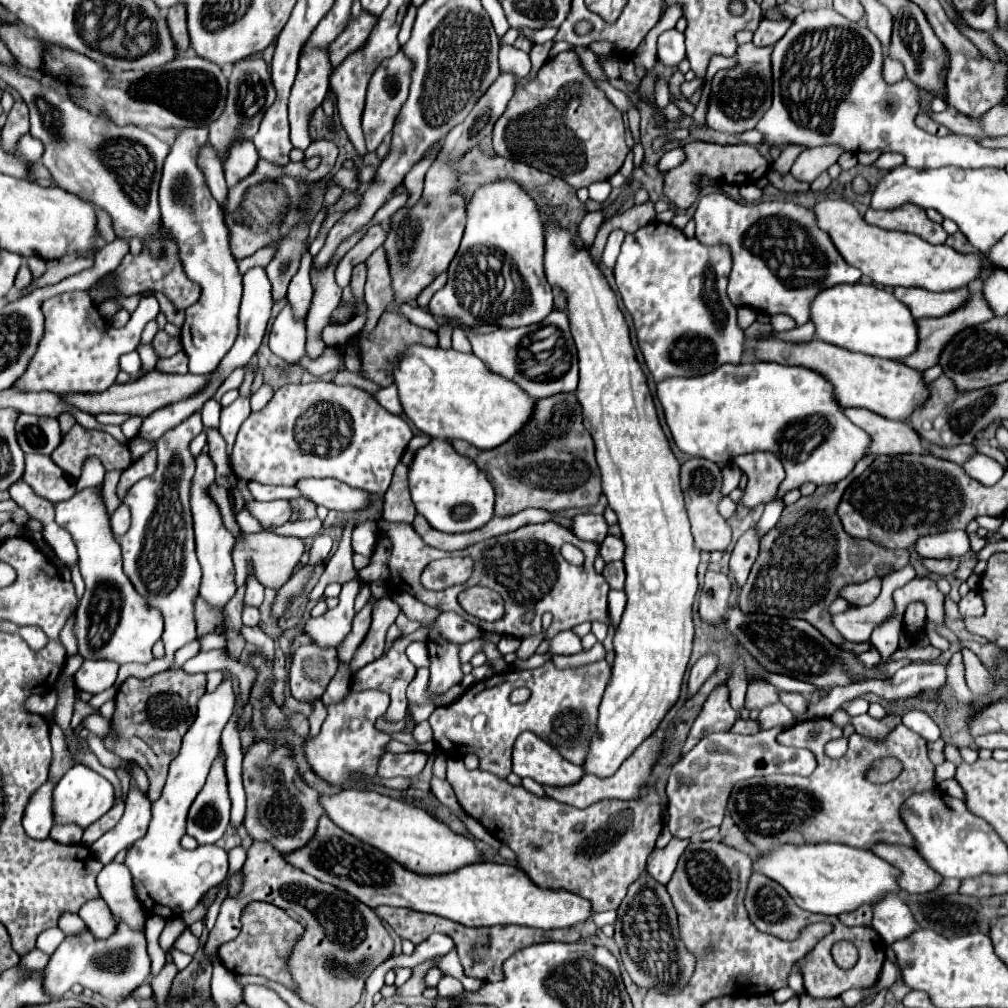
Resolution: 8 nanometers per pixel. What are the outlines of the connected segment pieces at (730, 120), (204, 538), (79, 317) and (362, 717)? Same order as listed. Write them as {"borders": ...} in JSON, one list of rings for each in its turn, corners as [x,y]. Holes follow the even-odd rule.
{"borders":[[[[745,43],[737,47],[737,65],[731,69],[721,69],[711,83],[711,99],[707,105],[707,125],[723,133],[739,133],[753,129],[763,113],[771,107],[773,97],[773,73],[771,73],[771,45],[755,47]]],[[[201,453],[195,458],[196,470],[191,481],[191,513],[193,513],[193,527],[195,527],[195,545],[197,545],[197,559],[203,569],[201,579],[201,597],[213,607],[225,607],[235,593],[235,569],[231,561],[231,549],[235,549],[235,535],[223,525],[223,517],[219,507],[209,495],[209,487],[215,483],[215,465],[209,455]]],[[[85,291],[63,293],[43,301],[41,311],[45,315],[45,333],[37,345],[35,357],[31,357],[23,377],[19,377],[13,387],[17,391],[53,391],[57,395],[73,391],[99,393],[111,387],[119,373],[119,357],[137,349],[145,325],[159,313],[159,303],[151,294],[152,291],[142,294],[147,297],[139,301],[129,323],[121,329],[115,329],[109,321],[99,317],[97,305]]],[[[349,691],[345,701],[331,705],[329,715],[321,727],[321,733],[313,739],[307,739],[303,745],[305,759],[311,771],[325,779],[331,787],[343,787],[349,783],[351,787],[367,787],[363,777],[377,775],[377,763],[384,754],[384,748],[391,741],[391,735],[375,729],[375,721],[389,707],[387,693],[381,691]],[[359,775],[359,779],[353,779]]]]}

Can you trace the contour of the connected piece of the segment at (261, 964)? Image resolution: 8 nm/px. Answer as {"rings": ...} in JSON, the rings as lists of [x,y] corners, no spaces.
{"rings":[[[255,901],[255,903],[249,903],[249,905],[243,907],[241,923],[243,923],[241,933],[233,941],[219,947],[221,963],[231,973],[265,975],[267,979],[279,981],[285,987],[293,989],[293,983],[291,983],[293,979],[291,979],[291,975],[287,971],[285,957],[289,955],[291,947],[297,943],[297,939],[303,933],[301,923],[291,919],[283,909],[279,909],[279,907],[271,905],[271,903],[261,903],[261,901]]]}

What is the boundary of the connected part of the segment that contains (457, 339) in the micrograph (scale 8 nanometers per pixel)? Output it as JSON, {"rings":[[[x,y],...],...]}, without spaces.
{"rings":[[[455,329],[455,333],[453,333],[453,349],[471,353],[471,343],[467,341],[467,337],[465,337],[465,333],[461,329]]]}

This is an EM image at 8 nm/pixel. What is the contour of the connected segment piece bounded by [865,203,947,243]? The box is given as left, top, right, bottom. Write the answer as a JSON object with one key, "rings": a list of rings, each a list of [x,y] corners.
{"rings":[[[911,203],[901,205],[899,209],[889,209],[889,211],[867,209],[865,221],[881,229],[895,229],[895,231],[919,235],[929,243],[945,243],[947,239],[945,229],[939,223],[933,223],[925,215],[925,209],[919,209],[917,205],[911,205]]]}

